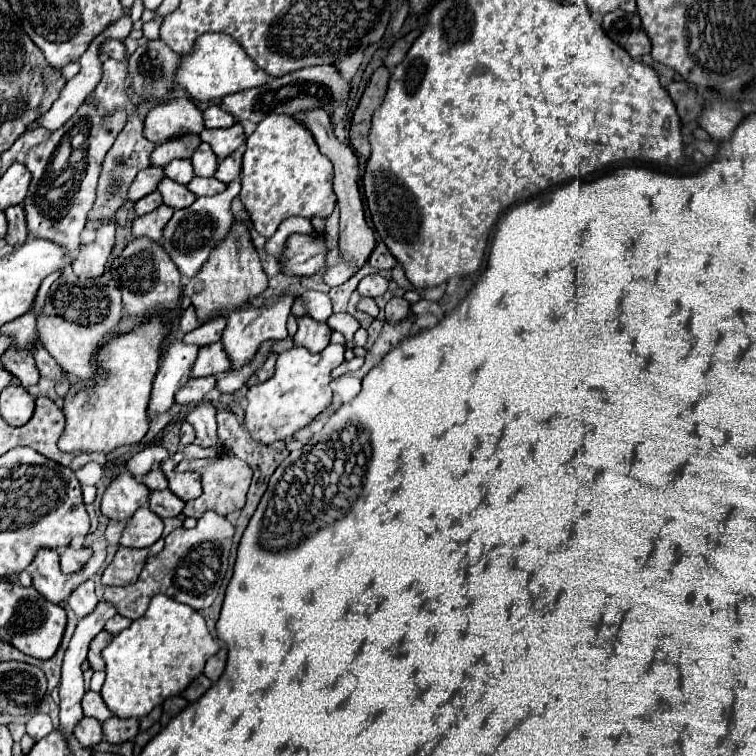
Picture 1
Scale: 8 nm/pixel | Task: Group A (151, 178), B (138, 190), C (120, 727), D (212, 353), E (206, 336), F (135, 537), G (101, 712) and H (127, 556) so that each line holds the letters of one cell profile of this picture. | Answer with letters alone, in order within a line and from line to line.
A B
C
D
E
F
G
H

